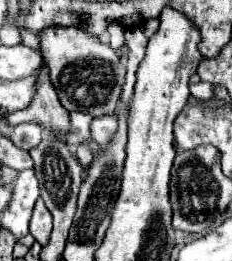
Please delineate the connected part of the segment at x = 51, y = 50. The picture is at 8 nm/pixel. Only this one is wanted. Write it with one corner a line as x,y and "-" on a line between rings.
50,27
40,35
40,49
46,57
50,69
52,65
58,71
58,99
68,111
82,111
94,117
112,115
118,107
120,91
124,85
126,69
118,57
118,53
102,43
98,37
76,29
76,27

